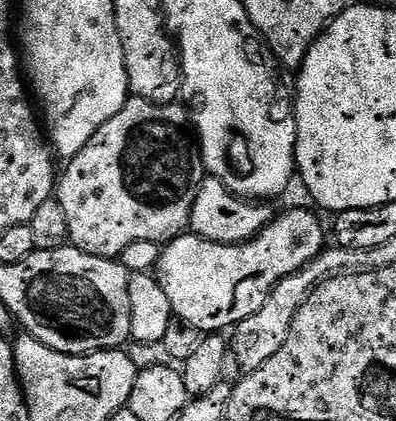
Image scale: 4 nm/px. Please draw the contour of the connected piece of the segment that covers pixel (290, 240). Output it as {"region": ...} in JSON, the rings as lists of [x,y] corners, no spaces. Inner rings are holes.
{"region":[[[291,209],[280,217],[278,214],[258,237],[252,237],[242,245],[222,245],[194,235],[174,237],[172,241],[166,242],[161,249],[157,276],[165,295],[169,295],[172,314],[178,320],[197,327],[204,335],[215,335],[249,319],[253,311],[261,311],[261,307],[265,307],[265,299],[273,287],[281,283],[281,279],[301,271],[317,254],[323,252],[323,225],[319,222],[320,214],[315,213],[310,213],[307,209]]]}

